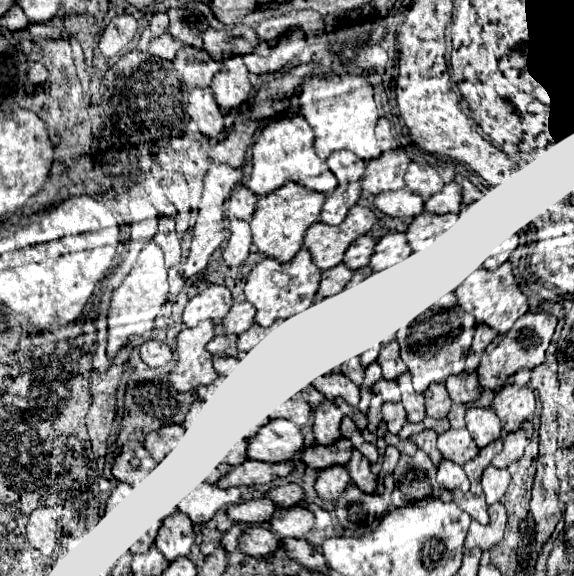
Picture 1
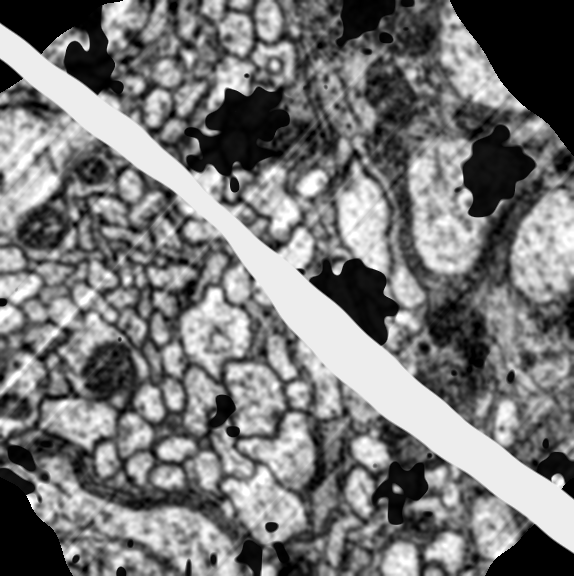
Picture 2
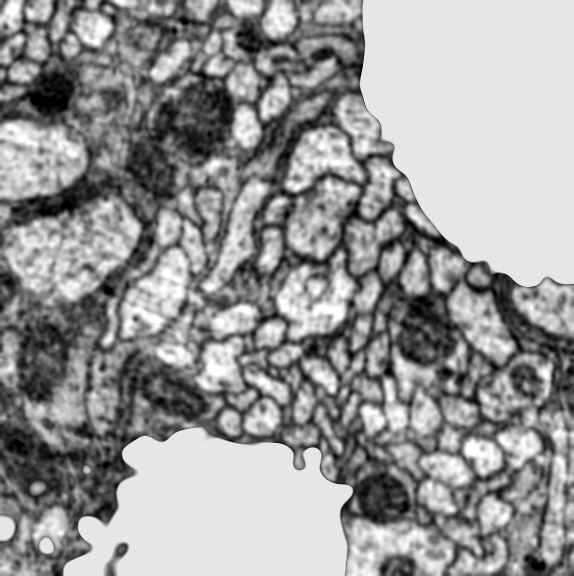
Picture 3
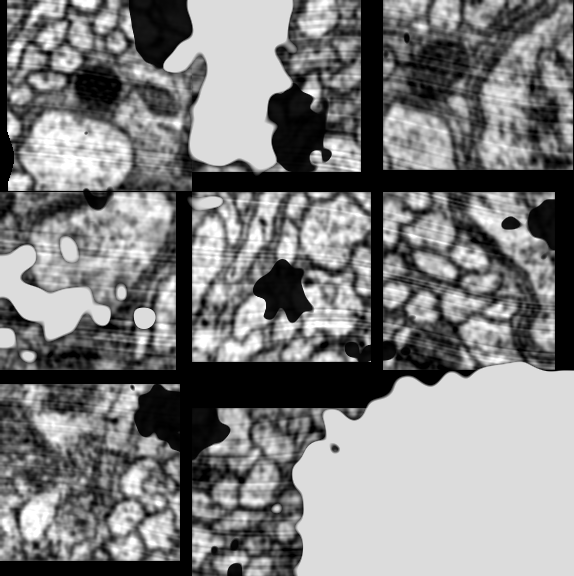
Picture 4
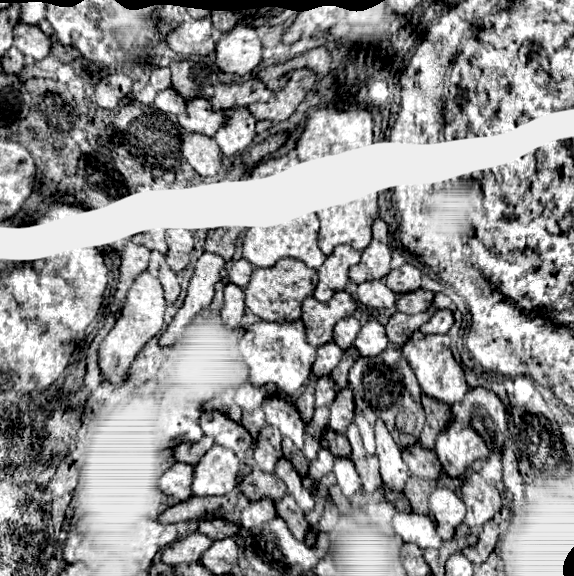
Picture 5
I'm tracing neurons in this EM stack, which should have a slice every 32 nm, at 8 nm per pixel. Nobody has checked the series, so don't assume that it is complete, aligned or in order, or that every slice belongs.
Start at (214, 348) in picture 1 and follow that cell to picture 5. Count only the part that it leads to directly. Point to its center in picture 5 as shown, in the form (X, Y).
(225, 402)

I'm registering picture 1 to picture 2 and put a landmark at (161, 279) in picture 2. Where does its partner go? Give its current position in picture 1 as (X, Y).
(348, 388)

